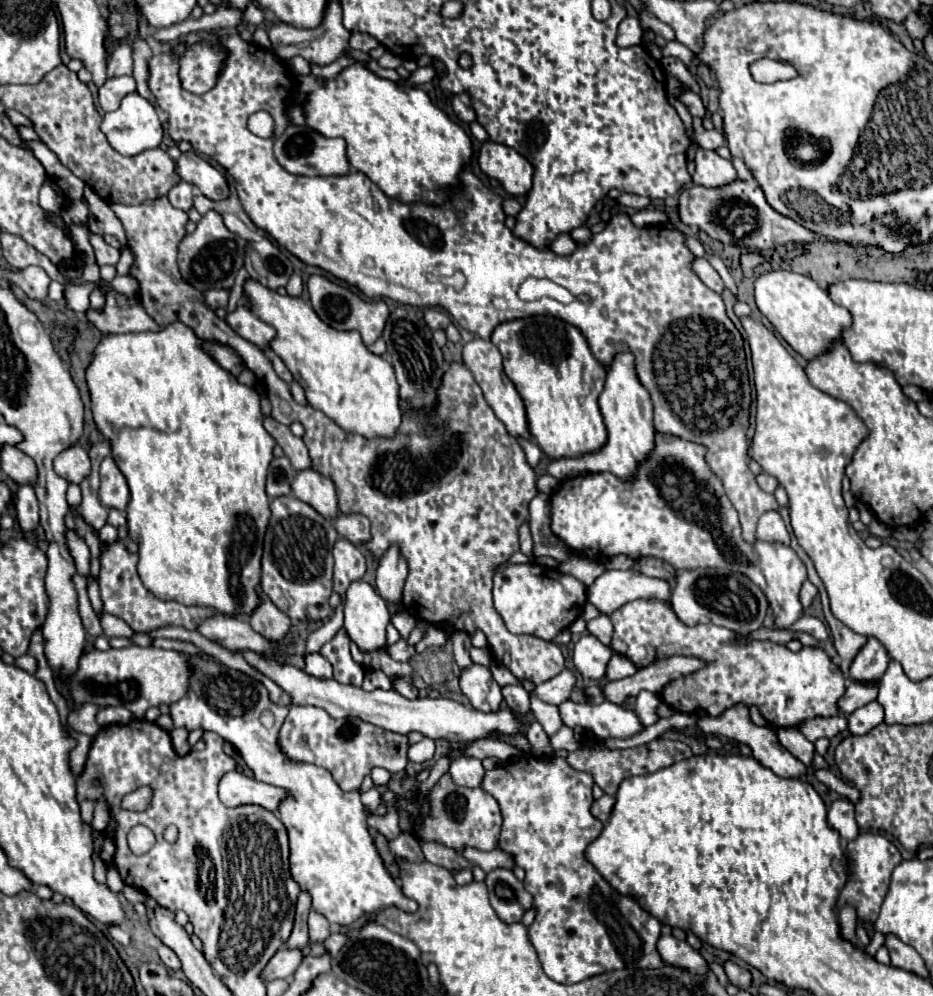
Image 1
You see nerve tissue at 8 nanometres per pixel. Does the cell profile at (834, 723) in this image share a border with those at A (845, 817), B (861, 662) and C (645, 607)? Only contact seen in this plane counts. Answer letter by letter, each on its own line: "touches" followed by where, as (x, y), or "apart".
A: apart
B: apart
C: touches (819, 718)

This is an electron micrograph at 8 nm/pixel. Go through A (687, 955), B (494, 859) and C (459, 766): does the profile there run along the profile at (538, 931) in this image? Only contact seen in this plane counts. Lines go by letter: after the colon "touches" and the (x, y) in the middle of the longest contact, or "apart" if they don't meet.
A: touches (657, 950)
B: touches (508, 853)
C: touches (483, 778)

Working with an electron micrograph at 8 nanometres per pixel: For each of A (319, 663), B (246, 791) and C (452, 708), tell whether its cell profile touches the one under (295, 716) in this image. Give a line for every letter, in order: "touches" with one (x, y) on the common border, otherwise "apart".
A: apart
B: apart
C: touches (348, 717)

